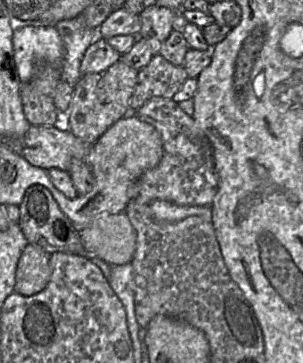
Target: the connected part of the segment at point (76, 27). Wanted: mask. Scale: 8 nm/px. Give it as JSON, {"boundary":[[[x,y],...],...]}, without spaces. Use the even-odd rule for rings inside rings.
{"boundary":[[[83,17],[59,21],[55,25],[64,45],[61,79],[74,87],[82,76],[80,64],[86,49],[101,39],[99,28],[88,28]]]}

